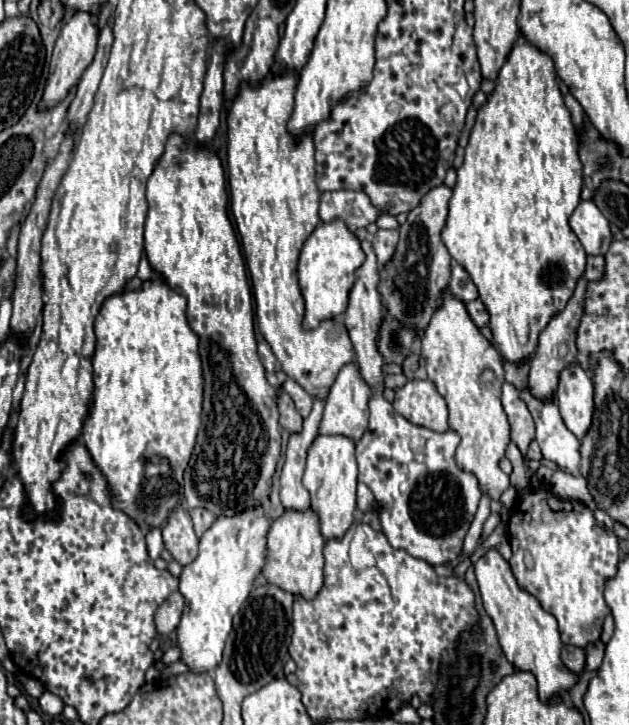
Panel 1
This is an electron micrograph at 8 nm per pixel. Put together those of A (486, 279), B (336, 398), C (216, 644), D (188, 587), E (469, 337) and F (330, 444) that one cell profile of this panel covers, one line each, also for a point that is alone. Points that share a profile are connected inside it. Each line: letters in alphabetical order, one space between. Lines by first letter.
A
B
C D
E
F

